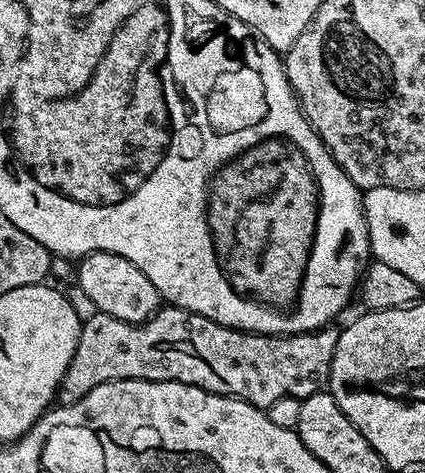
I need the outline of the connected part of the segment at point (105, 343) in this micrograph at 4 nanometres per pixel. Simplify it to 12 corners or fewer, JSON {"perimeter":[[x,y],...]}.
{"perimeter":[[159,308],[82,322],[58,405],[175,381],[269,410],[329,386],[339,330]]}

